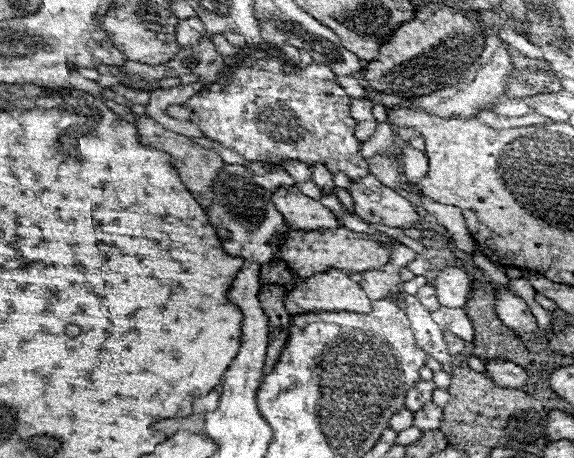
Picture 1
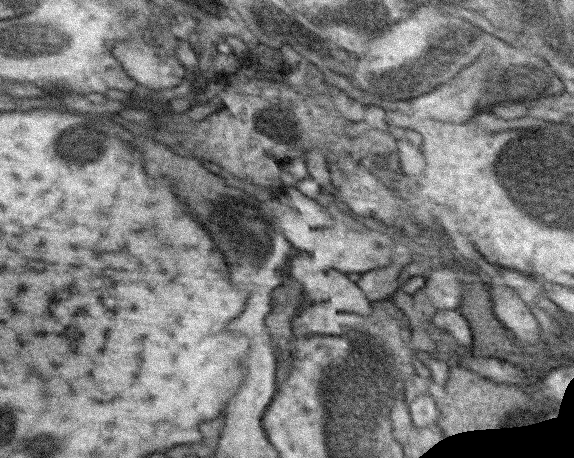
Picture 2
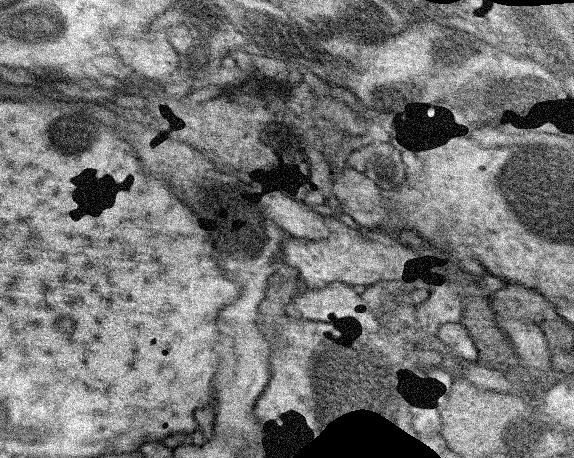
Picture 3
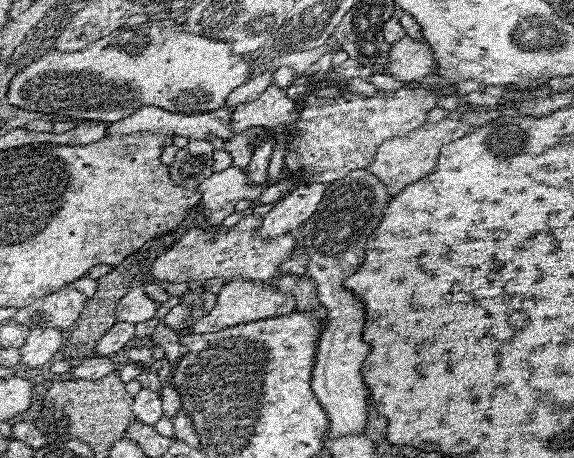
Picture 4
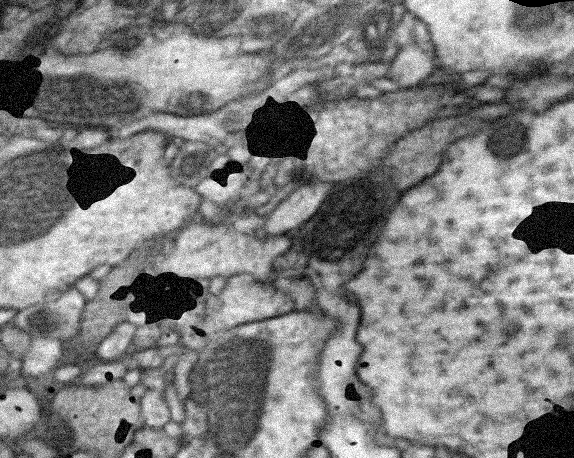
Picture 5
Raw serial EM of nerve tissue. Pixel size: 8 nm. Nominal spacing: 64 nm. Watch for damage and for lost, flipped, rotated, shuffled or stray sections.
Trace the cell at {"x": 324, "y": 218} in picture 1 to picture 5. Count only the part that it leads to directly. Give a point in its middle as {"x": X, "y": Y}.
{"x": 295, "y": 210}

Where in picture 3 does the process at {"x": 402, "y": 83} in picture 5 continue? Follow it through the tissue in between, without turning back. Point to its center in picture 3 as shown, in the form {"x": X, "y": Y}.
{"x": 150, "y": 55}

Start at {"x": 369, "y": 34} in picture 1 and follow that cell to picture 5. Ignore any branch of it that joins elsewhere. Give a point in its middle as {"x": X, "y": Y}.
{"x": 258, "y": 2}

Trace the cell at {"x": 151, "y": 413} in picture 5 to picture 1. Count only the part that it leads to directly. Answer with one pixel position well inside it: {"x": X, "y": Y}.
{"x": 430, "y": 418}

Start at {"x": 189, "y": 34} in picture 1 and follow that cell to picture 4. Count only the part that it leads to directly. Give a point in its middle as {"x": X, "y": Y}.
{"x": 390, "y": 33}

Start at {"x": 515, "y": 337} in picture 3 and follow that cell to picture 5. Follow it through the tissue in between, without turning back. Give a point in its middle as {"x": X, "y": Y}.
{"x": 44, "y": 353}

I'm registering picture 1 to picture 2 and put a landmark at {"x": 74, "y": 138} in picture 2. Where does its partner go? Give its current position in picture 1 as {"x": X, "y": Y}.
{"x": 73, "y": 138}

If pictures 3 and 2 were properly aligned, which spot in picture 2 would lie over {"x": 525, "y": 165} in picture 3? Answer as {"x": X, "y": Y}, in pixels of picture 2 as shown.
{"x": 520, "y": 152}

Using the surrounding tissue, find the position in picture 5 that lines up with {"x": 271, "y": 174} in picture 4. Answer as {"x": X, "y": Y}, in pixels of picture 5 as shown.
{"x": 269, "y": 174}

